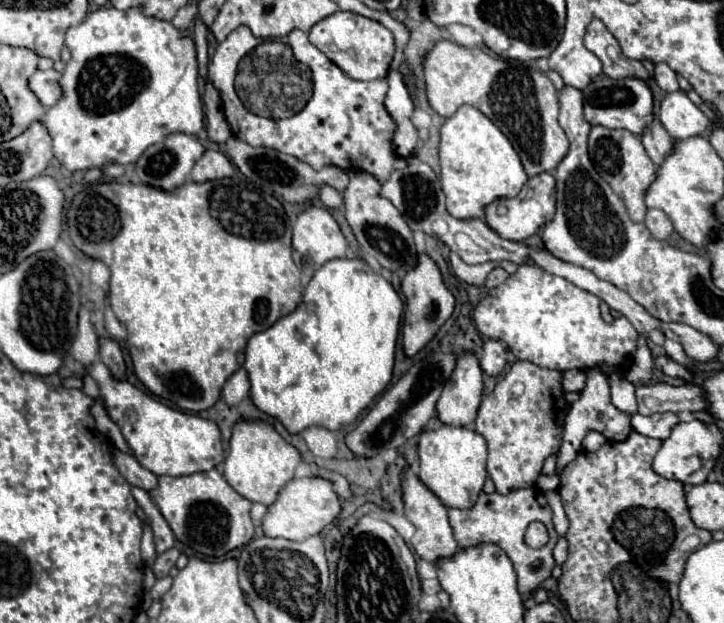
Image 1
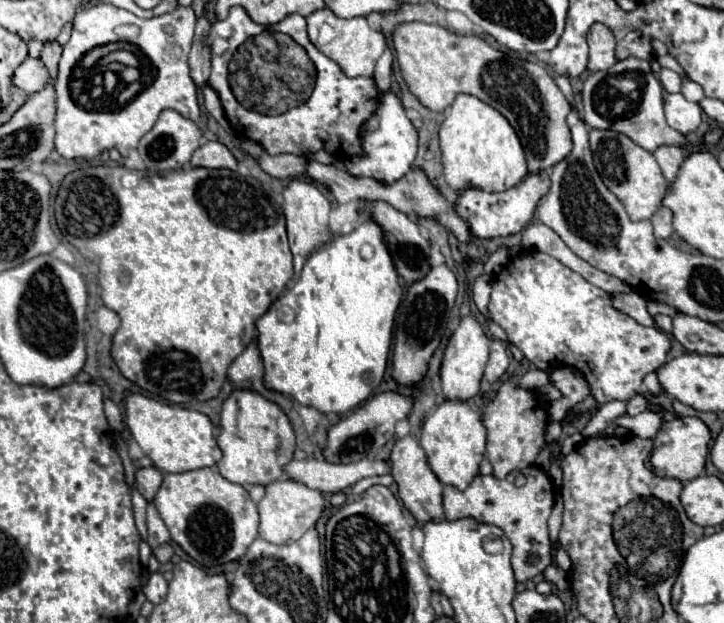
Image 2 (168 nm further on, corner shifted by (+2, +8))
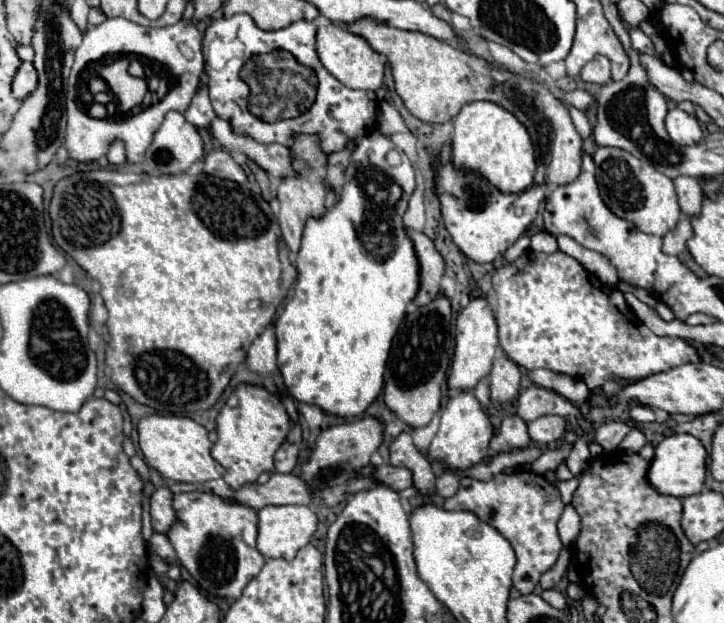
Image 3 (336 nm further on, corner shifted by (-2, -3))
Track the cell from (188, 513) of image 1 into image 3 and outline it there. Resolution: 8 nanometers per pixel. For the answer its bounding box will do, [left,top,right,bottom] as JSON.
[167,491,265,599]

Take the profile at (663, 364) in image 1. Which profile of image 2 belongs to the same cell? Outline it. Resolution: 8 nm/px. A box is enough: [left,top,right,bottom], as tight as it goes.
[489,252,671,404]

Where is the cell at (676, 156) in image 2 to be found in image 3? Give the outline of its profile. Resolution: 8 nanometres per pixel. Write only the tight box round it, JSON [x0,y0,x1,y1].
[673,177,703,215]

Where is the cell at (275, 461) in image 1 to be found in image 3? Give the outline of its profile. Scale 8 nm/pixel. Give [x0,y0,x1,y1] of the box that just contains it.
[211,385,293,491]

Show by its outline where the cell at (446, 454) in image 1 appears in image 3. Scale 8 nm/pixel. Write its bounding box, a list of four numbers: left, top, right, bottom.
[427,391,493,471]

